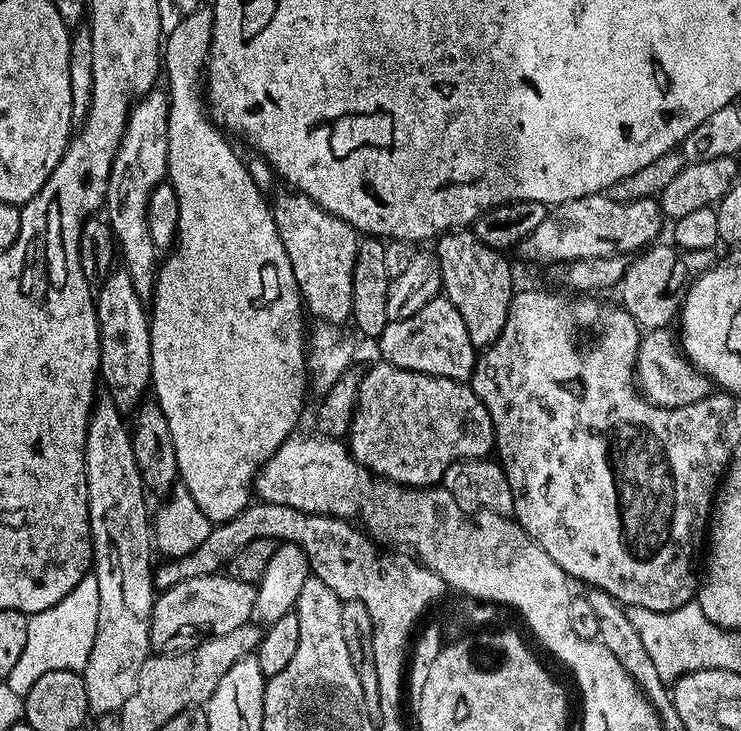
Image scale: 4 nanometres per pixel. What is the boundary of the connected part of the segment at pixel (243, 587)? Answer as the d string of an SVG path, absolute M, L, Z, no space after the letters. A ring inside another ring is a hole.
M227 574L190 578L186 582L178 582L174 586L163 589L153 599L152 617L150 618L151 651L156 654L182 652L185 648L193 648L202 640L211 636L230 634L230 630L238 630L238 626L249 623L256 611L256 585L236 580Z

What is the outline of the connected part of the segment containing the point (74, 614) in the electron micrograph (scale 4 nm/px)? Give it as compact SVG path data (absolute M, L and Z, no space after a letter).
M95 575L82 577L78 586L62 598L54 606L41 612L33 612L28 616L26 630L26 647L22 649L22 658L10 670L7 684L14 694L24 696L42 678L42 674L50 674L50 670L70 670L83 673L86 662L90 658L90 646L94 646L94 634L98 626L98 582Z

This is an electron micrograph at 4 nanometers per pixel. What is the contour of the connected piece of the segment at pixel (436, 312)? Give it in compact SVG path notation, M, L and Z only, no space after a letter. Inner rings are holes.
M437 298L426 302L418 314L410 314L410 318L389 320L386 330L378 338L380 352L387 363L425 372L428 376L441 376L451 380L468 382L472 379L472 371L476 369L477 349L470 342L470 334L466 330L466 322L462 322L462 314L447 298Z

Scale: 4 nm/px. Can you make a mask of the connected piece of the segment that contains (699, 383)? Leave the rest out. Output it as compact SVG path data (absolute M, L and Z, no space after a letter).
M671 327L654 328L645 331L640 338L640 350L636 359L636 383L644 397L659 408L677 408L702 402L702 398L711 396L714 386L709 377L693 368L684 355L678 336Z

